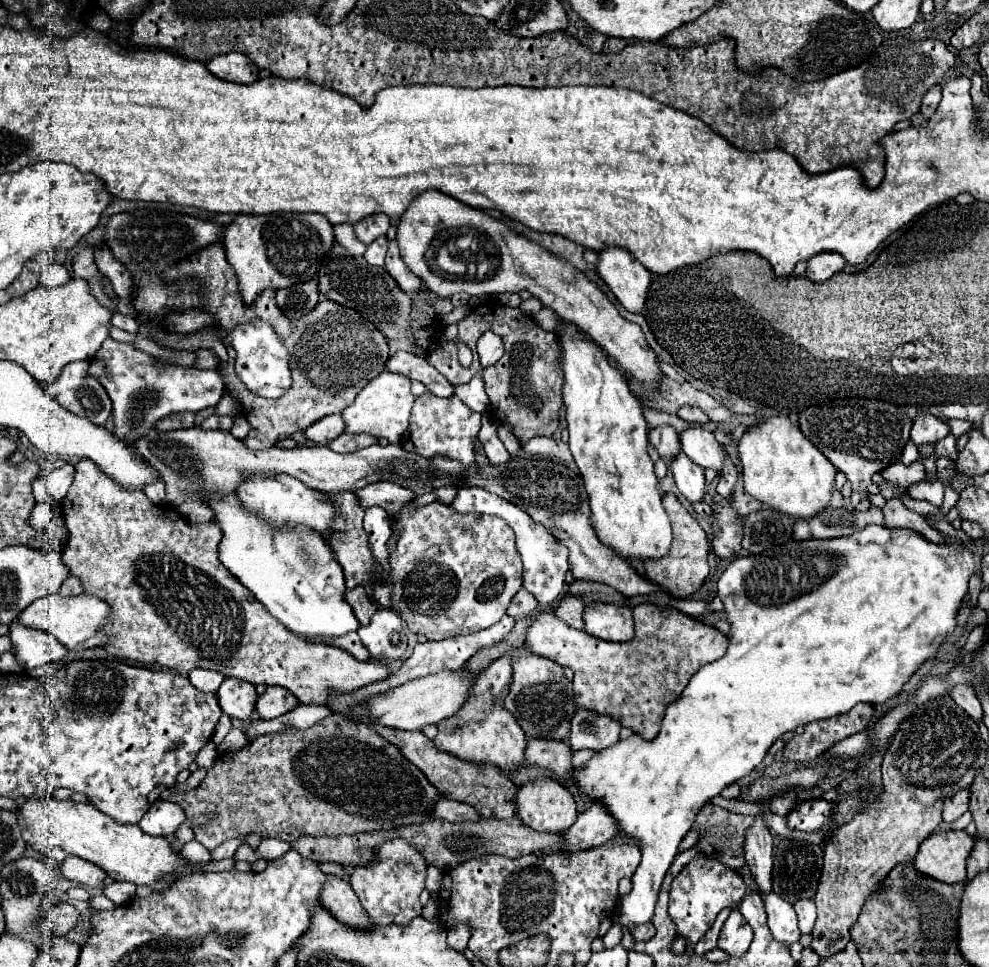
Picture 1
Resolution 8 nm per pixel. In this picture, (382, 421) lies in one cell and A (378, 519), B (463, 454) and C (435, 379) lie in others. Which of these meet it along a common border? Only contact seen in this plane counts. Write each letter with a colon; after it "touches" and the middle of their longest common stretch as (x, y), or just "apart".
A: apart
B: touches (408, 420)
C: touches (399, 373)

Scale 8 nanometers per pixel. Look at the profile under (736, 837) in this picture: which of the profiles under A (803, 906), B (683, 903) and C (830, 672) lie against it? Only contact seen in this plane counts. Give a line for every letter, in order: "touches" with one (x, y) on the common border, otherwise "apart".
A: apart
B: touches (720, 861)
C: touches (698, 814)

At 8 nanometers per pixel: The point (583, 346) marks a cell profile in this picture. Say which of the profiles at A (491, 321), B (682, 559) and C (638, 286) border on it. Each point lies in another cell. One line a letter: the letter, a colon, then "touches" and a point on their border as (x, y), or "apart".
A: touches (561, 366)
B: touches (672, 532)
C: apart

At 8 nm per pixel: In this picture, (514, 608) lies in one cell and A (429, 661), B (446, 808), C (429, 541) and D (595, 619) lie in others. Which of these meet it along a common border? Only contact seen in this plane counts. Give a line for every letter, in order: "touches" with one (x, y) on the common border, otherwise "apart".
A: touches (511, 616)
B: apart
C: touches (511, 599)
D: apart

